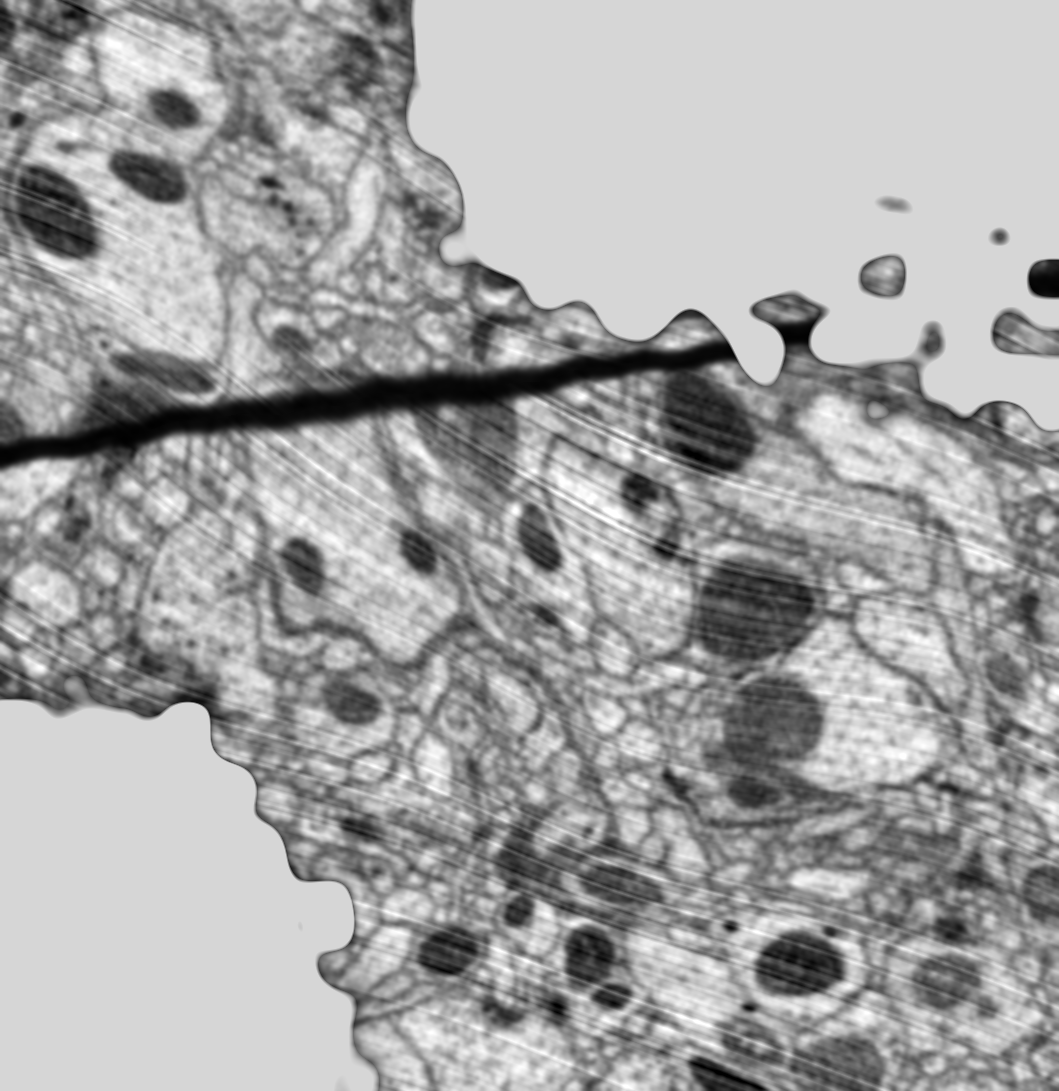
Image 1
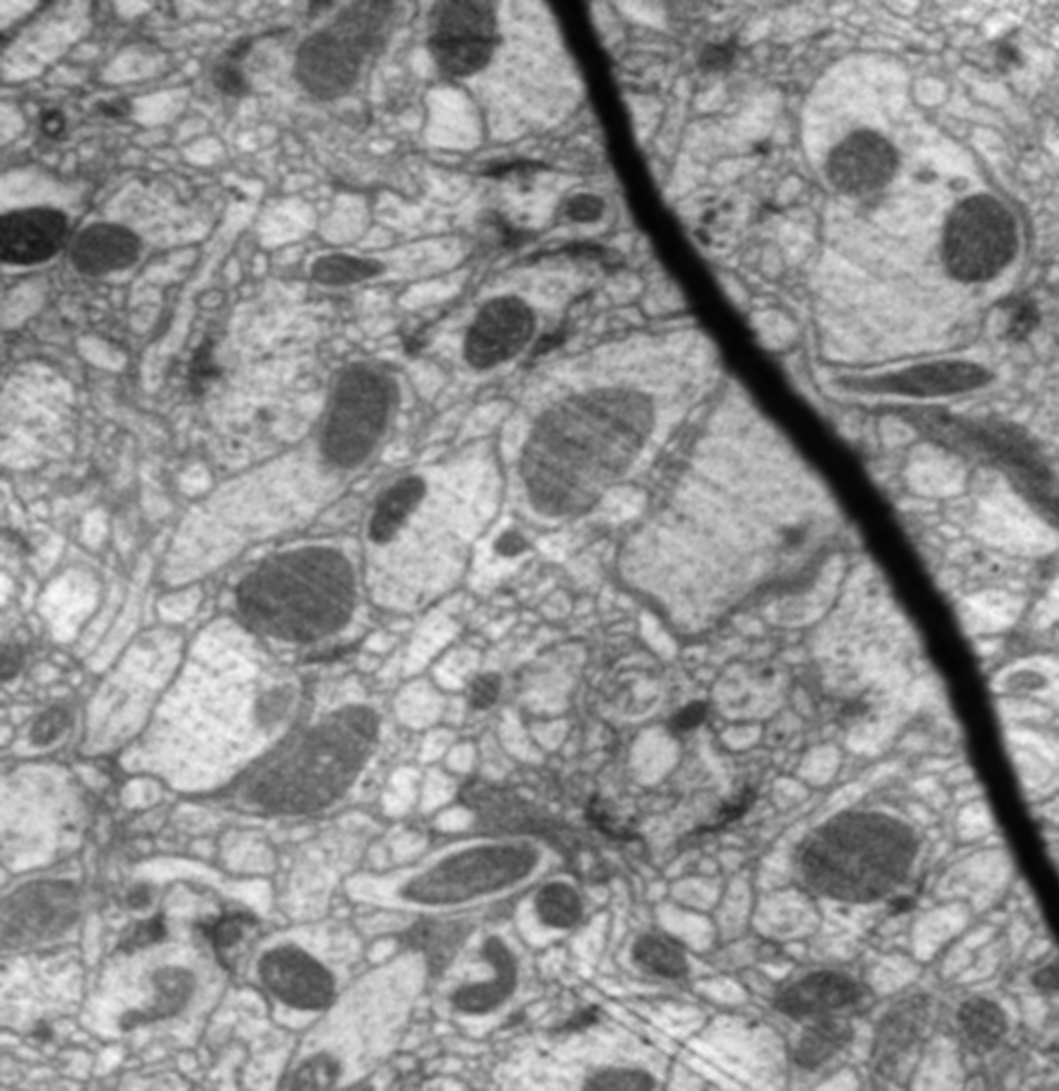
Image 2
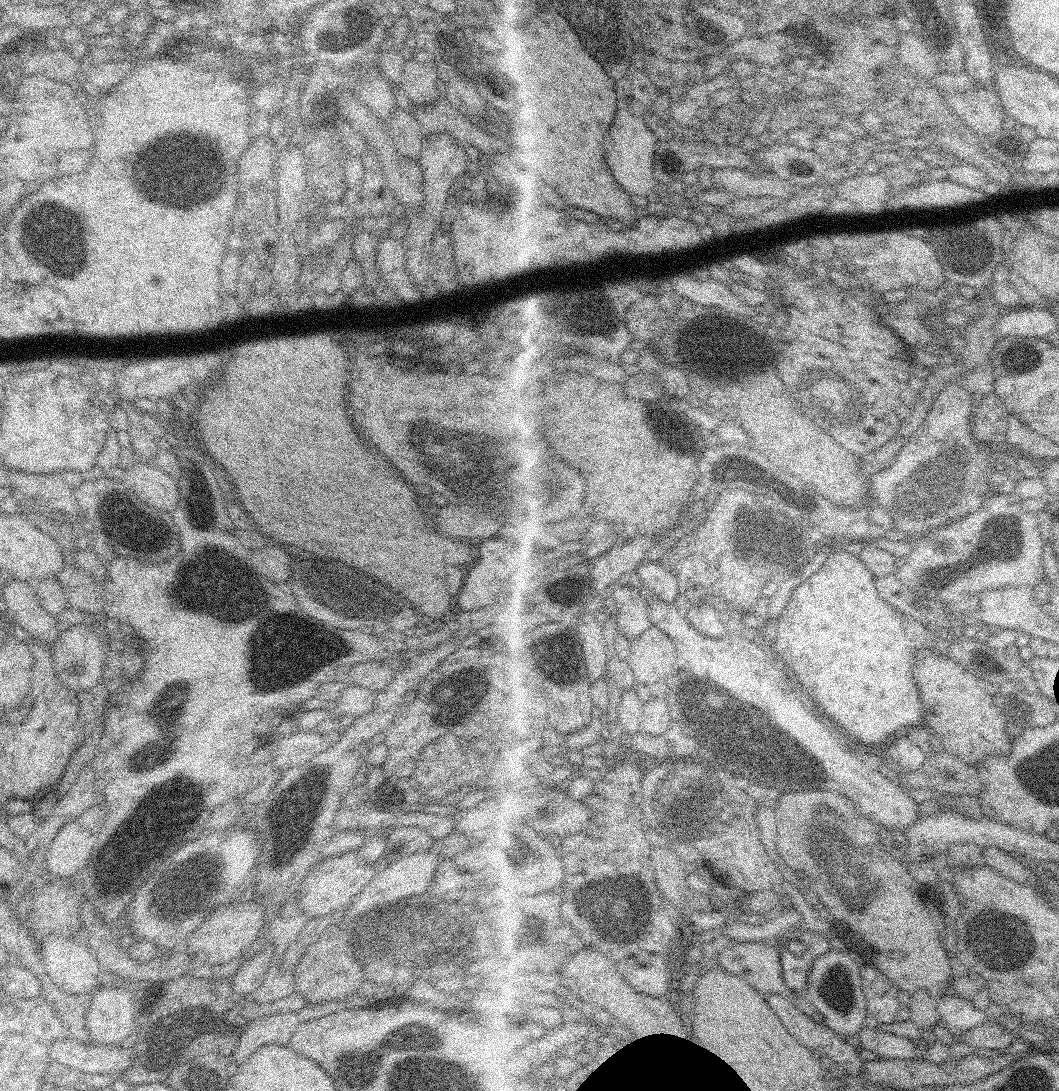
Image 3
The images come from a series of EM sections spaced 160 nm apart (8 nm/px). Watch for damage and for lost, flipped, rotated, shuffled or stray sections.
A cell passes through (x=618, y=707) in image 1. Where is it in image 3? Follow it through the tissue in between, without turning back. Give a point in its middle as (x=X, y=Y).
(x=631, y=620)

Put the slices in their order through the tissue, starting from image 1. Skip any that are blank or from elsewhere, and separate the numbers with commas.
1, 2, 3

